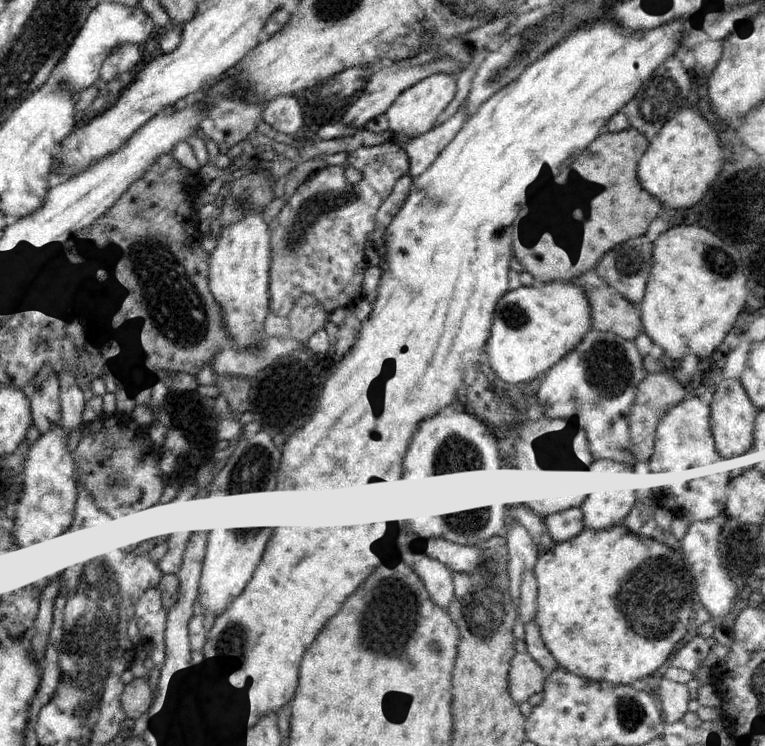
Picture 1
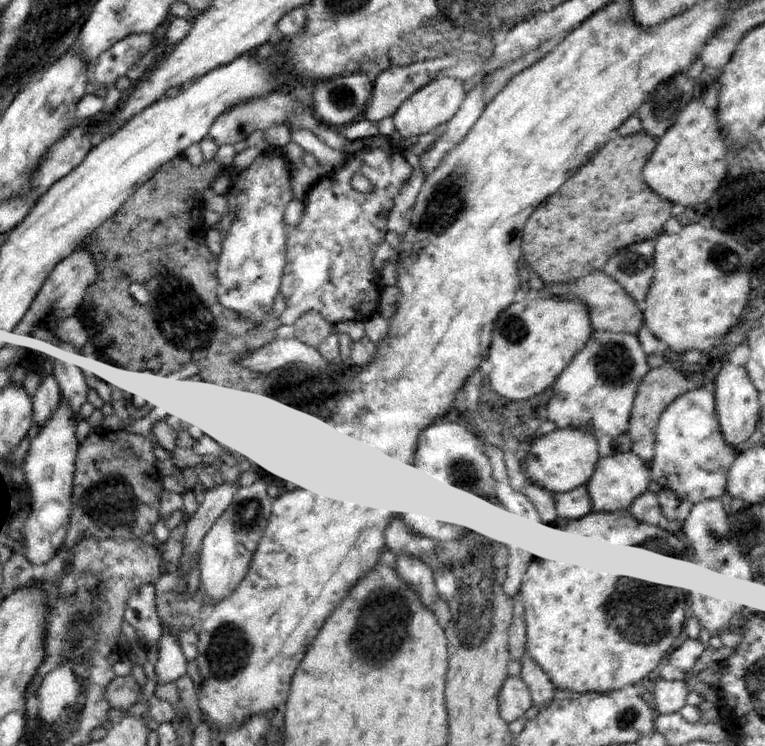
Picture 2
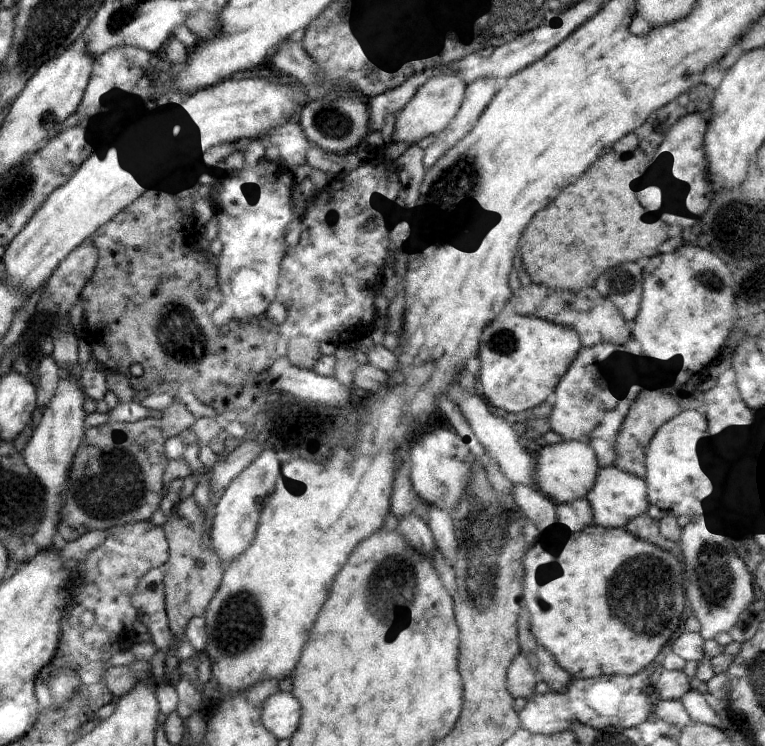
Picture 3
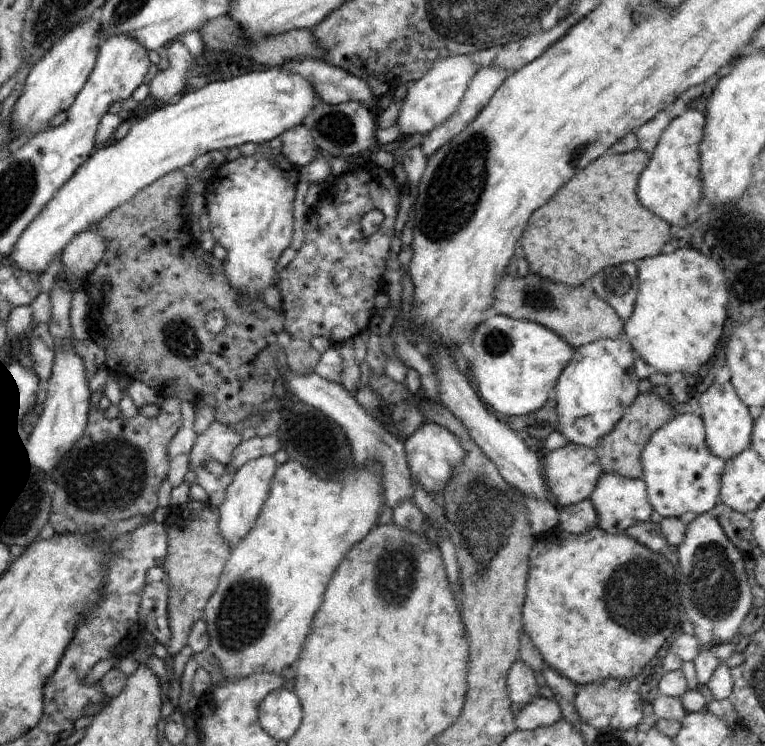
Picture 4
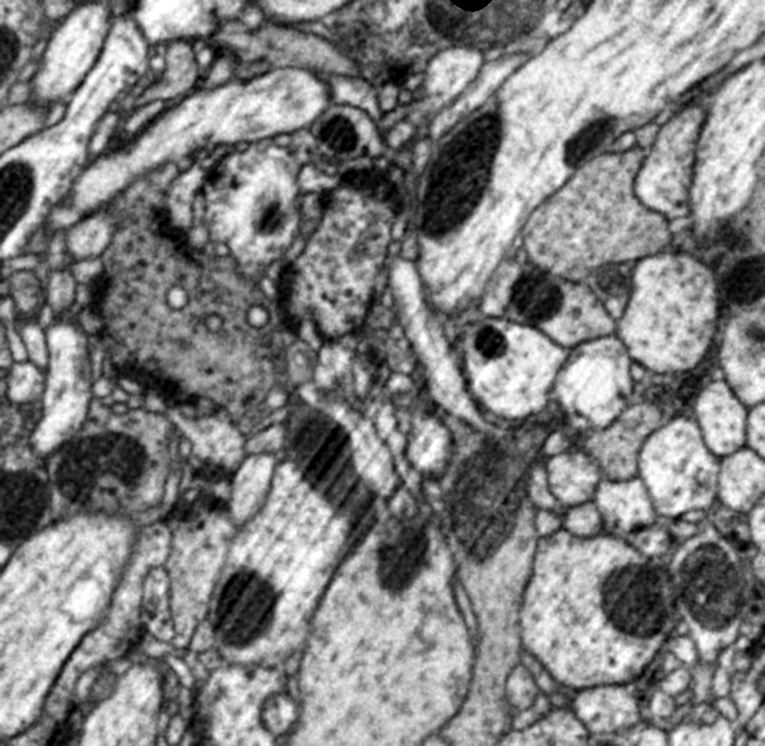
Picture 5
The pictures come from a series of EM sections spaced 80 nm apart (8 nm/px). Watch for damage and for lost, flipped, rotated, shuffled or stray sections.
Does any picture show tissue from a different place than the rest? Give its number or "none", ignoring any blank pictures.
none

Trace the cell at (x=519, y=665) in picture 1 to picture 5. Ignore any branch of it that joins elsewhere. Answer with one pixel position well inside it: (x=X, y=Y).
(x=521, y=689)

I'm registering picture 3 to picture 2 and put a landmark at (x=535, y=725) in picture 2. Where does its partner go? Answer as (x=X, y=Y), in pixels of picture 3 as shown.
(x=542, y=700)

